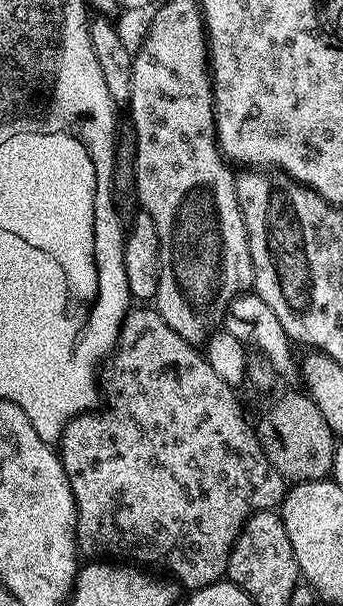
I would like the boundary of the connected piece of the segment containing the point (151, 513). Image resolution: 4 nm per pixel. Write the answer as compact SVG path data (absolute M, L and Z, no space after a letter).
M136 305L129 310L127 317L124 318L124 324L120 327L120 336L116 342L116 348L112 351L110 358L103 364L102 370L98 375L98 387L102 392L102 406L99 409L93 410L91 413L83 415L76 415L68 421L64 427L64 432L60 435L58 440L58 454L64 468L66 469L66 477L70 481L70 489L74 493L74 501L76 502L76 549L81 556L87 557L92 561L100 561L107 557L112 561L131 561L136 565L148 565L144 563L161 563L166 570L169 571L171 578L175 580L181 588L188 587L187 589L195 589L197 587L204 587L208 583L219 583L225 578L228 570L228 558L232 552L232 547L236 543L236 539L240 536L241 531L244 530L244 522L251 517L254 513L259 511L270 511L279 508L280 504L284 501L284 492L286 490L286 480L280 476L274 469L274 465L270 465L270 461L266 457L266 453L260 444L260 438L255 433L253 424L248 423L248 419L244 416L244 411L240 408L240 403L236 400L237 392L229 387L226 381L222 381L222 377L218 377L218 373L214 373L214 369L210 369L207 358L203 354L200 355L193 344L188 343L178 333L174 333L174 329L170 329L170 325L166 325L166 321L161 317L159 311L153 309L148 305Z

